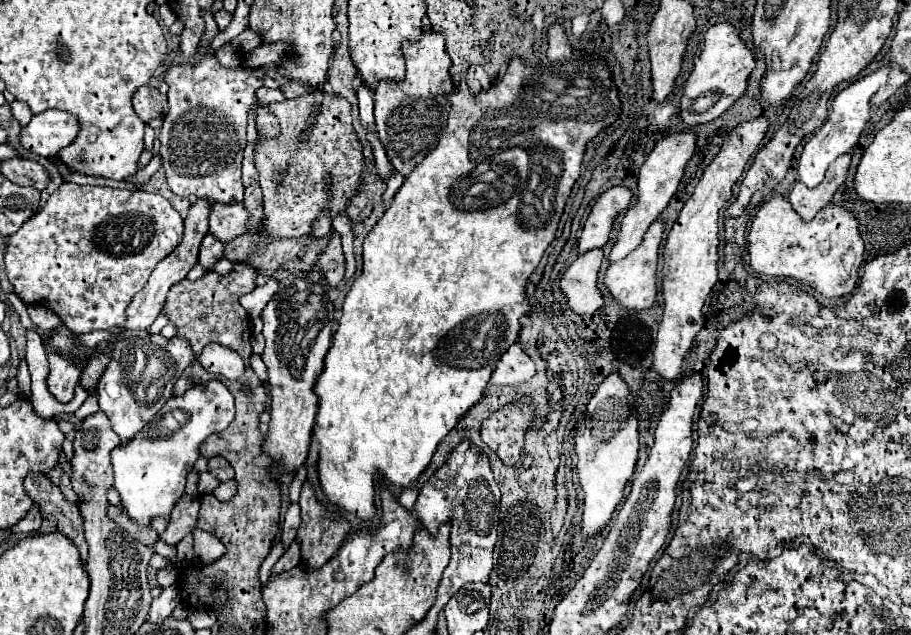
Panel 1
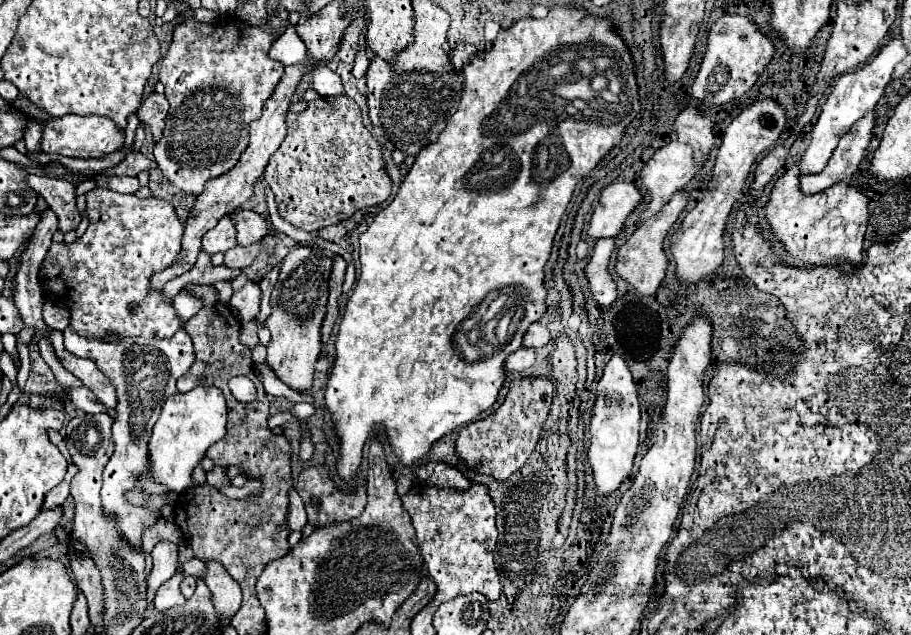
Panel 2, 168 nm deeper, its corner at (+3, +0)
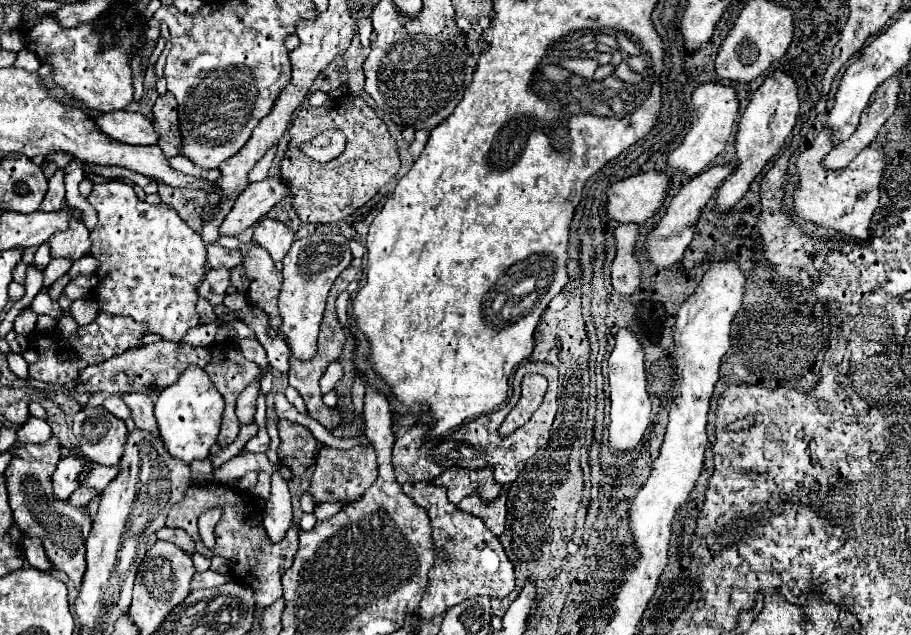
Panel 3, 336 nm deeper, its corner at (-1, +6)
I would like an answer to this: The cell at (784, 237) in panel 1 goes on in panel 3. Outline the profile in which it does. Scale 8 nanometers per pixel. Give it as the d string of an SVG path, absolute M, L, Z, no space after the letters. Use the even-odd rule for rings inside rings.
M825 128L815 142L797 156L799 184L793 192L793 214L815 226L845 234L857 242L867 242L871 216L879 202L879 182L885 168L883 150L877 146L865 148L847 168L827 172L821 164L823 156L831 150L831 130Z

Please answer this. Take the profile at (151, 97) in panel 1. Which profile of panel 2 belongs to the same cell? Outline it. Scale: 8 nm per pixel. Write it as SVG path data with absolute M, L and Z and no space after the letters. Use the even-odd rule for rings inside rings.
M149 94L149 98L143 100L141 108L139 108L139 120L147 126L151 126L151 134L153 134L153 142L159 142L159 136L163 136L163 128L165 128L165 116L169 110L169 102L163 94Z

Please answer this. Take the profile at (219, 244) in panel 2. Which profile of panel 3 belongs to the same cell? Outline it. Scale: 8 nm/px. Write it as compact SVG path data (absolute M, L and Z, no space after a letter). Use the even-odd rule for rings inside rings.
M267 178L263 182L253 182L235 200L231 212L225 216L223 224L219 226L219 234L239 236L243 230L257 224L287 194L289 194L289 188L283 180Z

